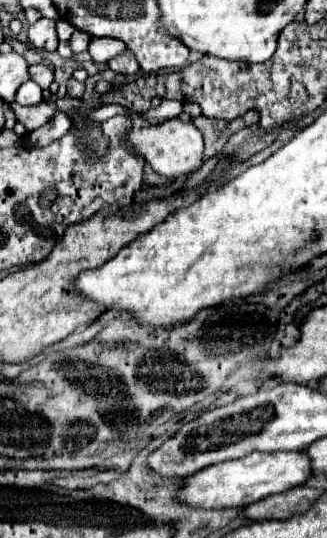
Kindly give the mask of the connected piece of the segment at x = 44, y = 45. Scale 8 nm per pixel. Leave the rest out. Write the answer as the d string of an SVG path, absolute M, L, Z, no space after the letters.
M40 18L36 24L30 26L28 30L30 44L38 50L48 50L54 52L58 46L58 36L56 36L56 22L48 18Z

